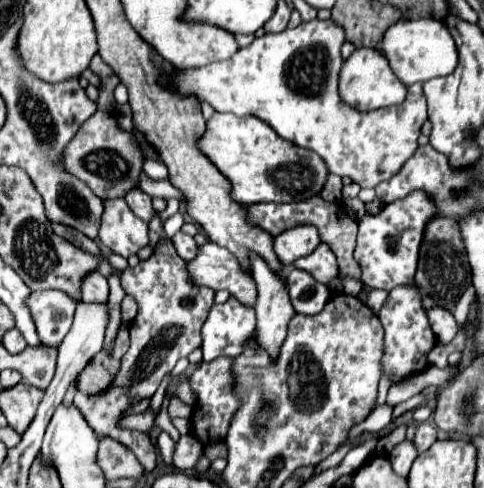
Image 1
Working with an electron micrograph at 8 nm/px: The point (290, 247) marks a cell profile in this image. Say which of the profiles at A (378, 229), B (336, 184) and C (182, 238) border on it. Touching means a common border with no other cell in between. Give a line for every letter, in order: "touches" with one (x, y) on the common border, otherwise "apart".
A: apart
B: apart
C: apart

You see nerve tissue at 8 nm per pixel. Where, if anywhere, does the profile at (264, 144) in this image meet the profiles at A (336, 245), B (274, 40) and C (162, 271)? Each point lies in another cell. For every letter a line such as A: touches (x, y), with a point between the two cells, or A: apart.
A: touches (283, 202)
B: touches (279, 136)
C: apart

